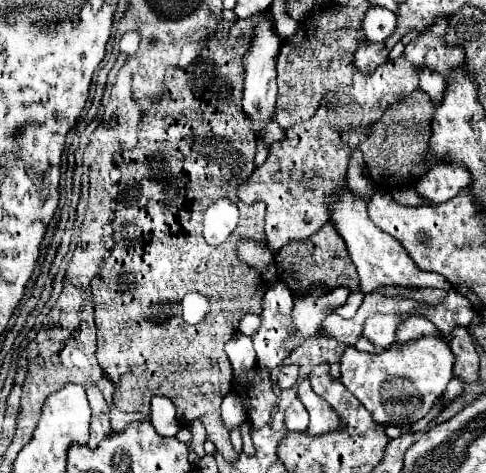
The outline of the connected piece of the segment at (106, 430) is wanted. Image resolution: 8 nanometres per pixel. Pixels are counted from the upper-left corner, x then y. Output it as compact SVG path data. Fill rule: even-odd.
M93 416L91 418L91 438L89 438L89 448L97 448L99 446L99 442L103 440L103 438L107 438L109 434L111 434L113 430L111 430L111 424L109 424L109 418L107 416Z

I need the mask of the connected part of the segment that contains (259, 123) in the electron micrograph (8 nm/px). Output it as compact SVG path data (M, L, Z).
M263 18L255 30L255 38L251 44L249 54L245 54L245 94L243 94L243 112L251 122L251 132L257 138L257 148L255 148L255 166L261 166L269 154L269 144L261 138L265 132L265 126L273 120L275 112L275 102L277 102L277 82L275 82L275 54L279 52L281 38L275 34L271 28L269 20Z

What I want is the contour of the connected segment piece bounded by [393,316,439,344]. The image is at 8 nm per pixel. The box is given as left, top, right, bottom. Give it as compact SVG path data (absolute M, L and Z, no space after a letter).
M413 316L397 326L393 344L403 344L403 342L409 342L409 340L413 340L417 336L425 336L425 334L439 334L439 330L427 318Z

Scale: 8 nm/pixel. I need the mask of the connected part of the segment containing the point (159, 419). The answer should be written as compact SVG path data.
M153 396L151 400L151 424L159 436L175 436L179 432L179 422L175 418L175 404L165 396Z

